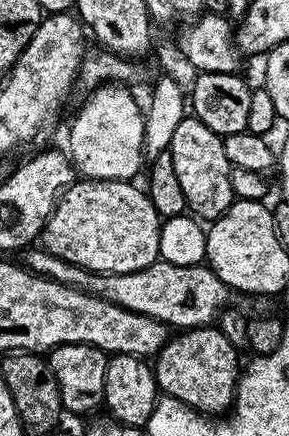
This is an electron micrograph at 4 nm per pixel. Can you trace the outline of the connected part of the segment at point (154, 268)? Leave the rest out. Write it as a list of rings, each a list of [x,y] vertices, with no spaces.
[[[159,258],[145,268],[143,279],[145,279],[145,305],[143,305],[145,316],[155,318],[160,324],[173,330],[210,327],[218,319],[219,314],[226,311],[225,303],[231,296],[230,288],[204,263],[177,266]]]

